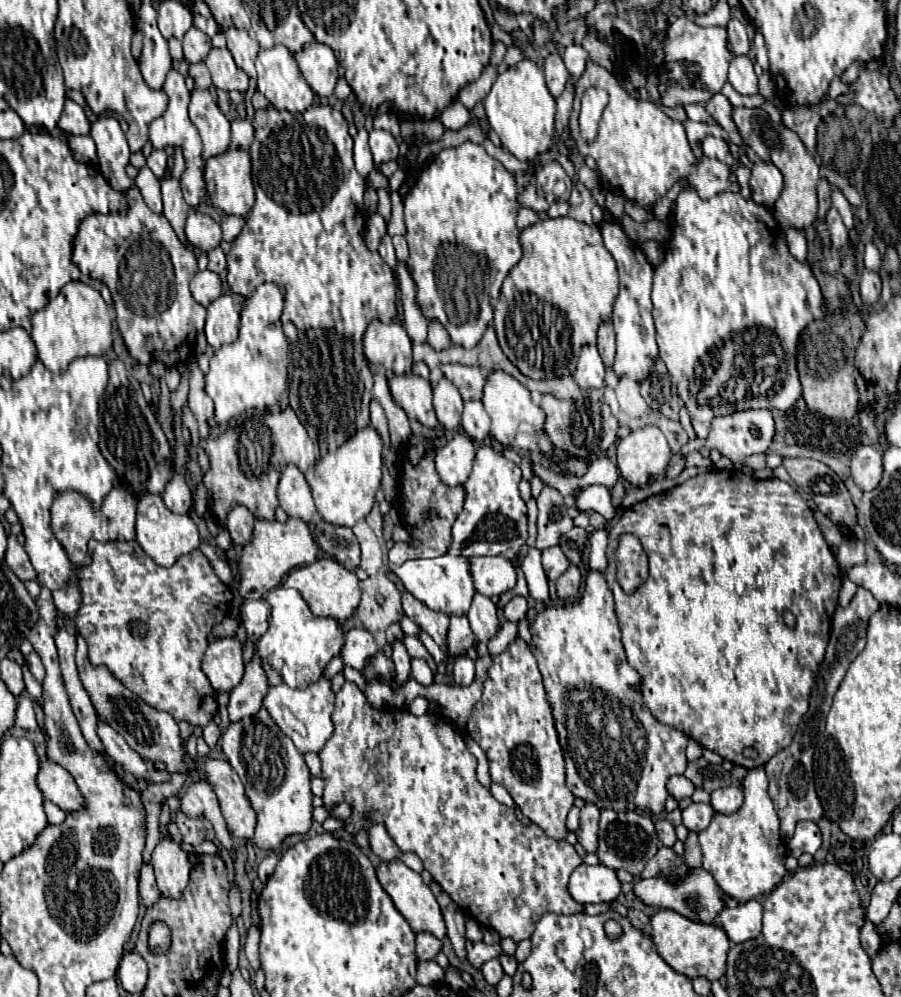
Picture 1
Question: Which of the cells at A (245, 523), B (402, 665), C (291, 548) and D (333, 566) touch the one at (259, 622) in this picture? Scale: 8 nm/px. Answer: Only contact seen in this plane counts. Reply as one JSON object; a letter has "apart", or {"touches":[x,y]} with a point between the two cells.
{"A":"apart","B":"apart","C":{"touches":[253,598]},"D":"apart"}

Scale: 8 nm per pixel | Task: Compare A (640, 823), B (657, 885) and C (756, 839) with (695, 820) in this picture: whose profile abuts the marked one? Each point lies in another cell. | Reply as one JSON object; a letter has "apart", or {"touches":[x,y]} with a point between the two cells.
{"A":"apart","B":"apart","C":{"touches":[707,825]}}

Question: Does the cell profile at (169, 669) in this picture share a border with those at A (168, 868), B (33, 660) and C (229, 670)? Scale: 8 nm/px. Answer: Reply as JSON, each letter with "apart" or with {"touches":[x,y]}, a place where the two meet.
{"A":"apart","B":"apart","C":{"touches":[204,672]}}

